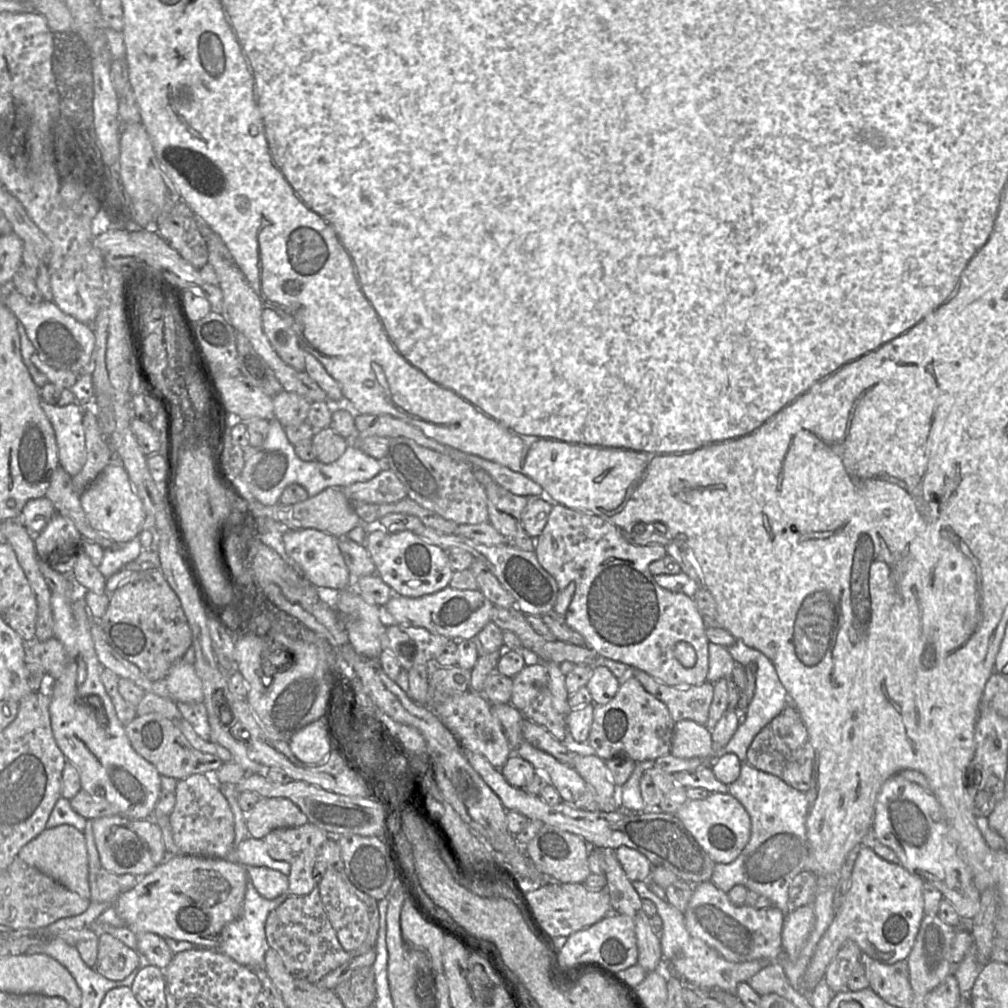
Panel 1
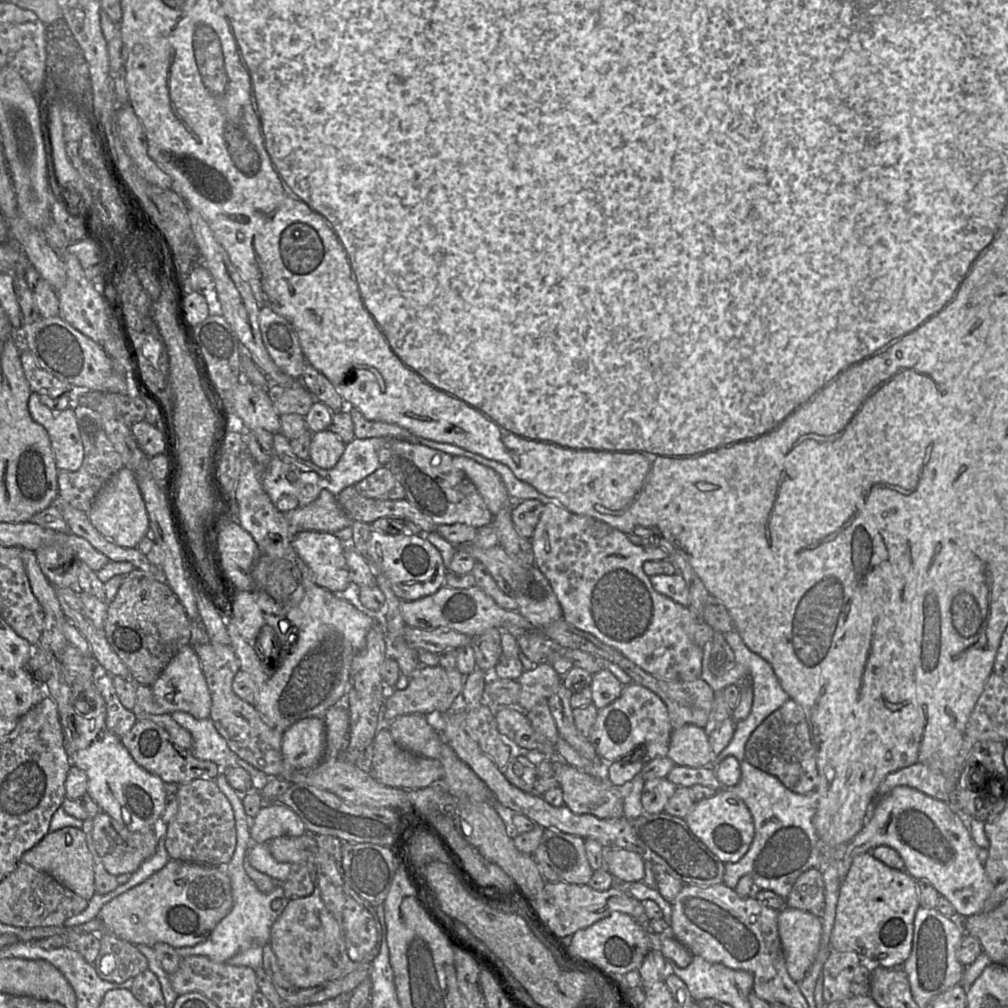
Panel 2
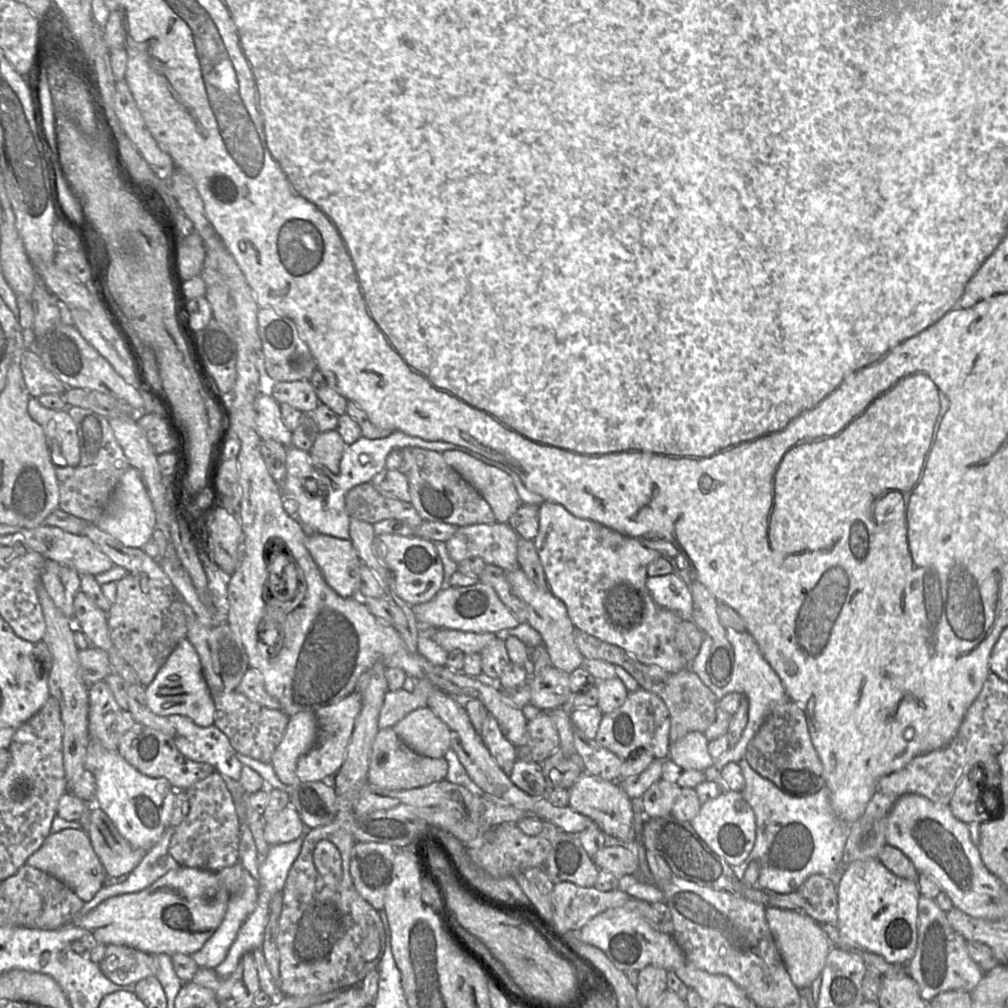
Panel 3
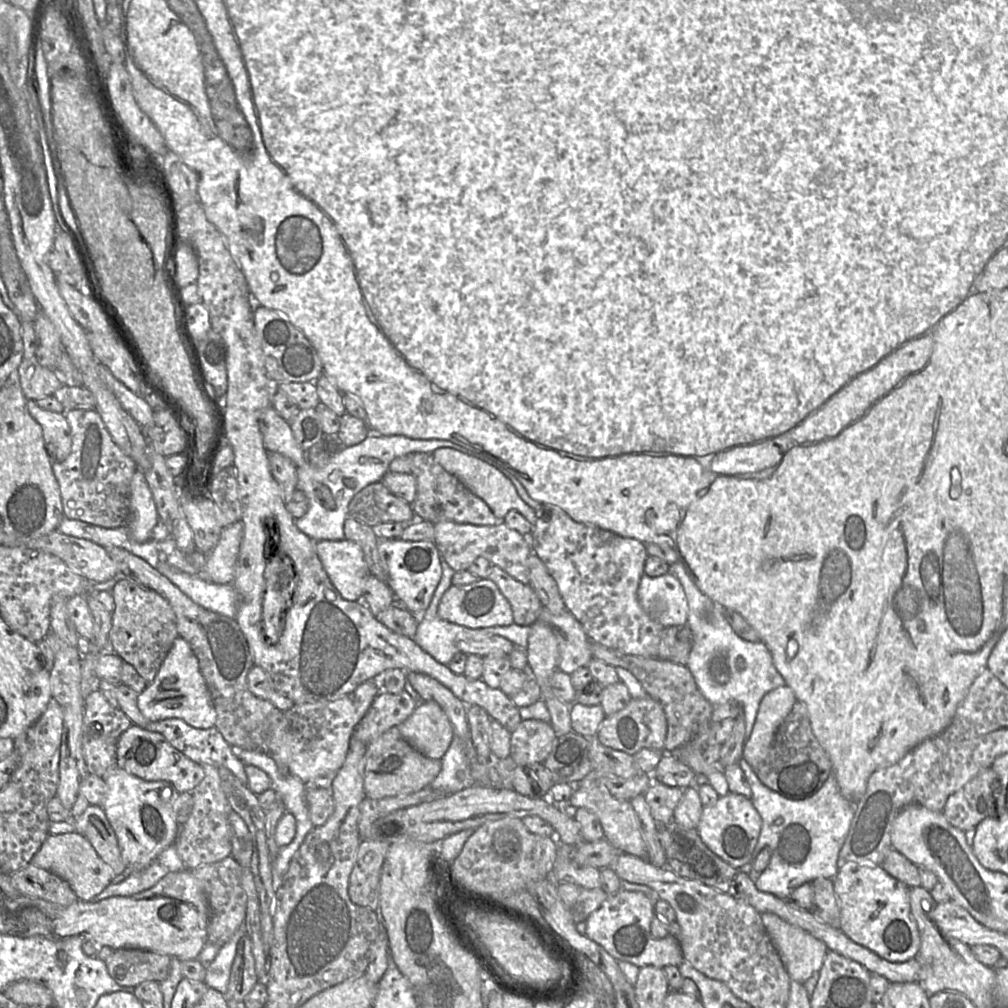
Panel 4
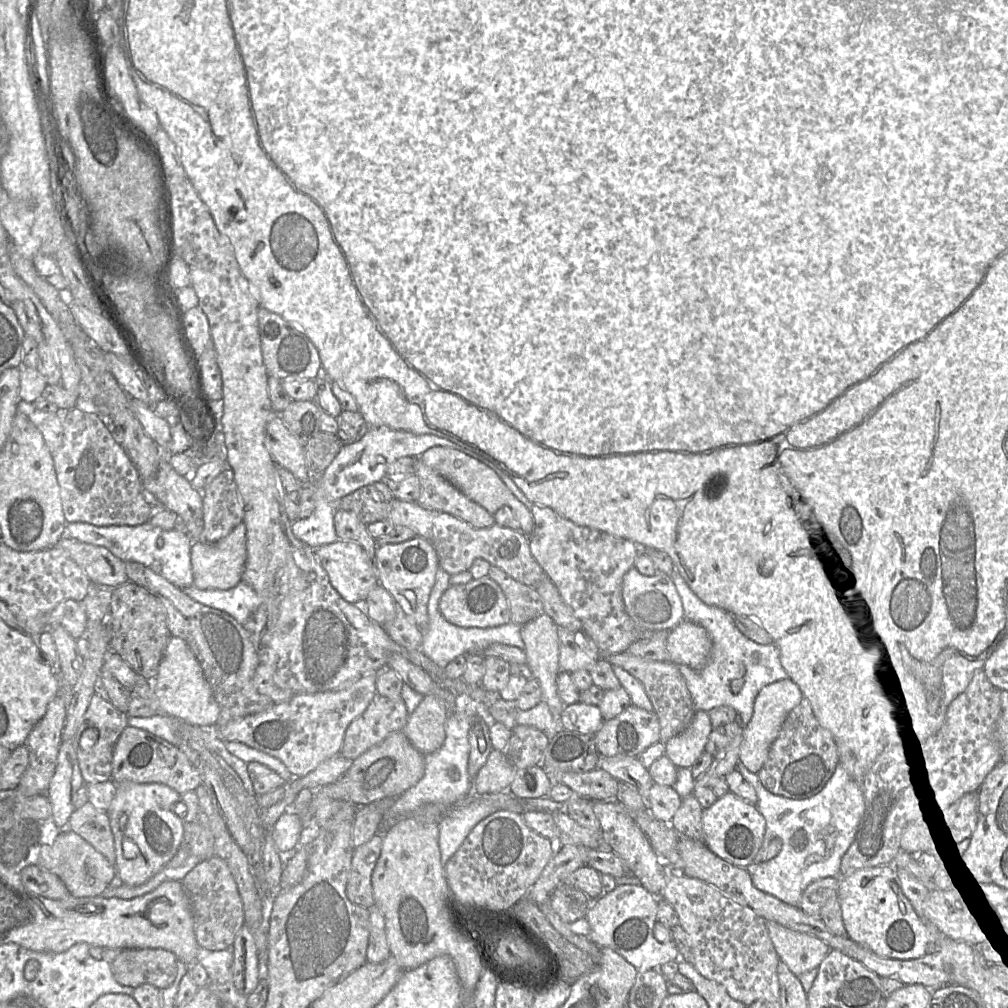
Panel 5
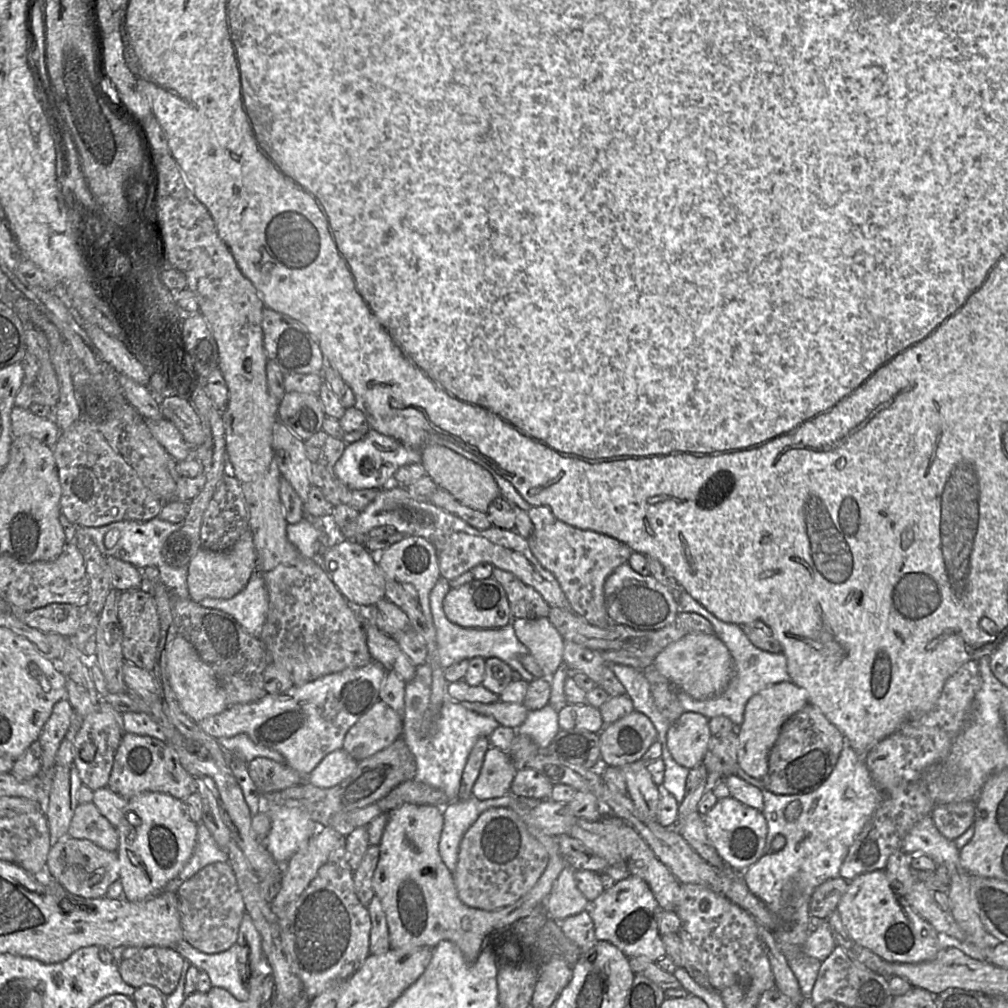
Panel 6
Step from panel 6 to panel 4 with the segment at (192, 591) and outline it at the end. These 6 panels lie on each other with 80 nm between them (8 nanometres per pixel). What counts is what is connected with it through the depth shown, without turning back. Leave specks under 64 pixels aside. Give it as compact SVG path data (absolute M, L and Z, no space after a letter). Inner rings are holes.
M241 521L224 527L217 545L204 555L201 576L215 584L232 584L242 538Z

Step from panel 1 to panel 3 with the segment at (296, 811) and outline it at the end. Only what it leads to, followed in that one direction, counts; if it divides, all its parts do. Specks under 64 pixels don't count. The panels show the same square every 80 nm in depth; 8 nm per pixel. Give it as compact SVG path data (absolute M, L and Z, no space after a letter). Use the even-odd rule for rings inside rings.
M287 806L272 820L265 823L264 839L269 845L296 840L304 831L304 823L296 810Z

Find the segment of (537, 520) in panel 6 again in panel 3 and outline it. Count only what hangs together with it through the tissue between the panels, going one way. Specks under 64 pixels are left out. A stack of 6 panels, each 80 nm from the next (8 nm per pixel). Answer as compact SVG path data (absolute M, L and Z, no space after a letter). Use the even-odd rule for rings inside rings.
M544 501L539 505L539 528L532 541L549 589L564 603L576 629L616 645L637 661L657 666L666 672L676 673L690 668L689 662L674 643L681 617L672 610L658 606L646 587L648 564L663 557L658 551L646 548L637 538L622 535L593 521L577 518L562 505L551 501Z

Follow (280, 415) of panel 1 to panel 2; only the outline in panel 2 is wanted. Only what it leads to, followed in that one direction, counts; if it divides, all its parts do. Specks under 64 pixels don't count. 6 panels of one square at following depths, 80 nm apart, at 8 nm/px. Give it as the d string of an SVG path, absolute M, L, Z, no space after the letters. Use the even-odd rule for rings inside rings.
M271 384L267 392L279 415L299 414L305 417L315 402L315 398L304 385L287 388Z

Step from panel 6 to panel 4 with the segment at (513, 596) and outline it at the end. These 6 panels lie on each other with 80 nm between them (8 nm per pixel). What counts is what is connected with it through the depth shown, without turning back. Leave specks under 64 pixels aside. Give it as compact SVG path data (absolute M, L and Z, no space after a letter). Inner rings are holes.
M492 564L488 568L486 578L496 584L509 602L515 624L531 626L538 620L543 606L529 584L523 584Z

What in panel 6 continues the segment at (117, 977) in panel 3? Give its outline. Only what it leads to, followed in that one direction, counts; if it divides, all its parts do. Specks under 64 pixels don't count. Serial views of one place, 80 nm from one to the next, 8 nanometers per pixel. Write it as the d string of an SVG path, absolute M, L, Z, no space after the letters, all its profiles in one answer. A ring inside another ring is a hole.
M148 946L122 958L118 971L122 980L134 988L151 985L166 996L177 987L183 963L184 958L172 948Z

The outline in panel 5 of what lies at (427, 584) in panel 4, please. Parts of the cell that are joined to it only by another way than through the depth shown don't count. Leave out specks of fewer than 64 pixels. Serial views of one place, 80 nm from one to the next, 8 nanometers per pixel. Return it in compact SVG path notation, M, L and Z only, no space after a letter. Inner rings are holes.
M416 536L405 542L378 546L375 568L379 583L391 594L404 615L424 632L428 627L428 601L439 569L437 553L431 543Z

